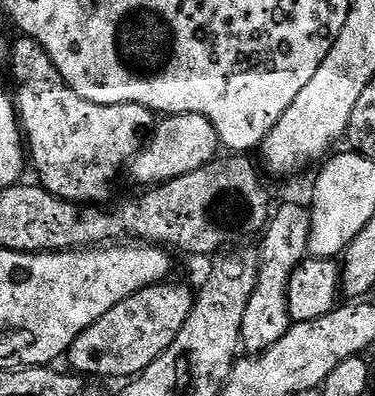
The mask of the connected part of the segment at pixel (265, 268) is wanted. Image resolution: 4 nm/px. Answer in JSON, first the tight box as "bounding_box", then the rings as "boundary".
{"bounding_box":[239,202,311,356],"boundary":[[[287,202],[284,206],[276,205],[265,227],[261,241],[263,243],[258,243],[257,246],[260,260],[259,279],[257,286],[253,288],[253,294],[249,296],[249,308],[245,308],[245,316],[241,320],[241,336],[239,337],[242,349],[251,356],[261,353],[262,350],[273,348],[273,344],[277,344],[277,340],[281,340],[281,336],[285,336],[285,332],[289,332],[289,328],[293,325],[289,316],[287,293],[293,272],[309,254],[311,244],[310,209],[306,205],[298,206],[295,202]]]}

